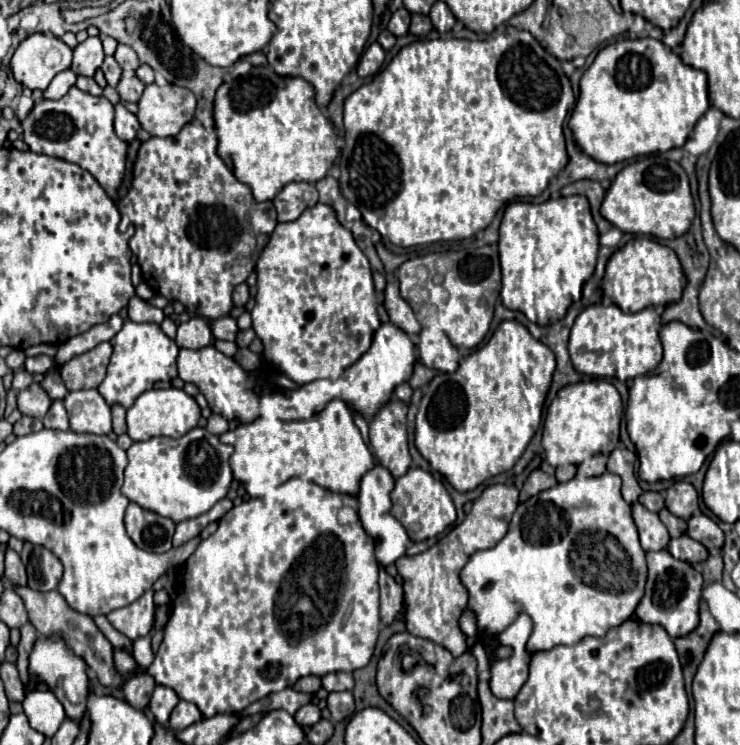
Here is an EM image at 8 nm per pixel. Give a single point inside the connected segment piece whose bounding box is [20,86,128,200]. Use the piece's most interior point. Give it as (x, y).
(78, 128)

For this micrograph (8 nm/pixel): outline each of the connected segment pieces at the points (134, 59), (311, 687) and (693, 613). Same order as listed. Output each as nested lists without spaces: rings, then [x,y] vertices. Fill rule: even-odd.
[[[118,44],[114,58],[116,58],[116,62],[120,64],[120,68],[122,68],[126,74],[136,72],[136,68],[140,66],[136,52],[134,52],[130,46],[126,46],[126,44]]]
[[[306,676],[306,678],[300,678],[294,684],[294,690],[298,690],[298,692],[318,692],[320,686],[322,684],[320,684],[318,676]]]
[[[668,550],[648,552],[648,582],[646,594],[636,608],[636,616],[646,624],[660,624],[672,638],[688,636],[700,624],[698,608],[702,596],[702,574],[696,572],[688,562],[676,560]]]

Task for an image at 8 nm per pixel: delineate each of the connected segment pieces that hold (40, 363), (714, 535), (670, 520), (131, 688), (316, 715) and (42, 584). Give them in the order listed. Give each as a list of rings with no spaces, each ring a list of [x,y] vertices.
[[[48,356],[26,358],[26,364],[24,364],[24,368],[26,368],[30,374],[36,374],[36,372],[48,372],[52,366],[54,366],[54,360],[48,358]]]
[[[704,514],[692,516],[688,520],[688,536],[704,544],[706,548],[722,548],[724,544],[724,532],[714,520],[710,520]]]
[[[666,508],[660,510],[660,520],[668,528],[672,538],[678,538],[678,536],[682,536],[686,532],[686,522],[682,518],[676,518],[674,514],[670,514]]]
[[[138,674],[124,684],[124,688],[122,688],[124,700],[136,710],[146,710],[154,686],[156,686],[156,682],[152,680],[150,674]]]
[[[306,704],[294,714],[294,720],[300,726],[314,726],[320,720],[320,708],[316,704]]]
[[[26,542],[20,556],[28,572],[28,586],[32,590],[56,590],[58,582],[62,580],[62,562],[50,550]]]

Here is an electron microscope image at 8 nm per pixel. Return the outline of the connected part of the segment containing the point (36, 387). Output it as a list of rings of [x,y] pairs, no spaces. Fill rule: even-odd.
[[[34,382],[26,390],[18,392],[18,410],[26,416],[44,418],[50,404],[52,404],[52,400],[48,398],[48,394],[44,392],[44,388],[38,382]]]

